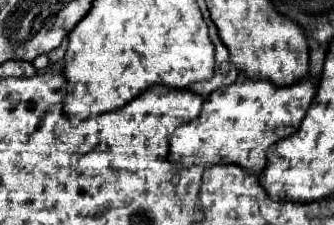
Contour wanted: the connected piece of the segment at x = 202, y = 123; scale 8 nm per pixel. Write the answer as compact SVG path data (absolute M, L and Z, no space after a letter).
M310 74L290 86L274 86L270 80L246 78L222 90L214 90L206 98L200 116L172 132L168 156L178 166L234 162L250 172L264 170L268 146L298 130L316 90L318 84Z

